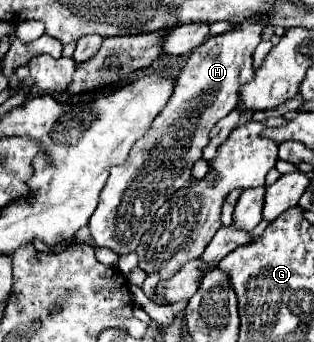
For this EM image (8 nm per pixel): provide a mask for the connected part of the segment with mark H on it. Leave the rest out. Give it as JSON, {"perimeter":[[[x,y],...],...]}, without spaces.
{"perimeter":[[[251,17],[241,25],[241,29],[215,35],[189,55],[161,115],[153,119],[149,131],[133,145],[129,161],[111,169],[107,185],[99,195],[99,205],[89,219],[95,245],[107,247],[117,255],[135,251],[141,231],[145,233],[149,229],[149,221],[157,209],[169,199],[169,195],[173,195],[173,191],[191,183],[191,167],[201,159],[201,149],[209,143],[209,131],[219,119],[235,109],[239,87],[253,79],[255,69],[251,67],[251,55],[261,43],[265,23],[259,21],[263,19],[267,17]]]}

